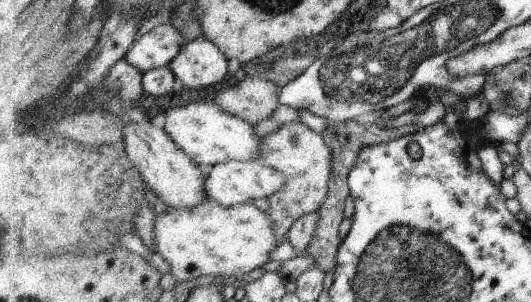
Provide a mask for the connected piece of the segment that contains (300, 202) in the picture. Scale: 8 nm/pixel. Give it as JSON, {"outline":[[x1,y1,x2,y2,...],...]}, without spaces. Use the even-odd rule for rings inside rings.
{"outline":[[299,120,291,121,283,125,275,126,274,131,269,135,261,137,259,143,259,158,257,161,263,166,270,166,272,169,283,173,285,185,278,193,267,197,269,214,273,225,275,225,275,237,279,242,287,240,287,233,293,227,299,217,317,212,322,208,323,201,326,201,329,192,329,182,332,169,332,151,323,137]]}

